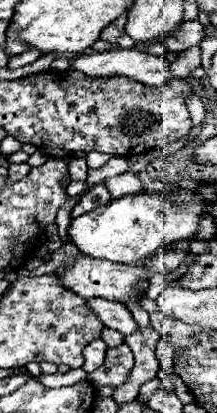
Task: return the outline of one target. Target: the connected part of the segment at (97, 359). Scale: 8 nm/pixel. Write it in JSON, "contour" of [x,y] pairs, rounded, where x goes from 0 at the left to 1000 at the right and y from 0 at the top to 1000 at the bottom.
{"contour":[[[456,818],[456,823],[429,823],[392,847],[382,847],[382,862],[392,862],[392,881],[382,881],[382,896],[392,901],[429,901],[438,891],[456,891],[484,872],[484,852],[493,852],[493,833]]]}

